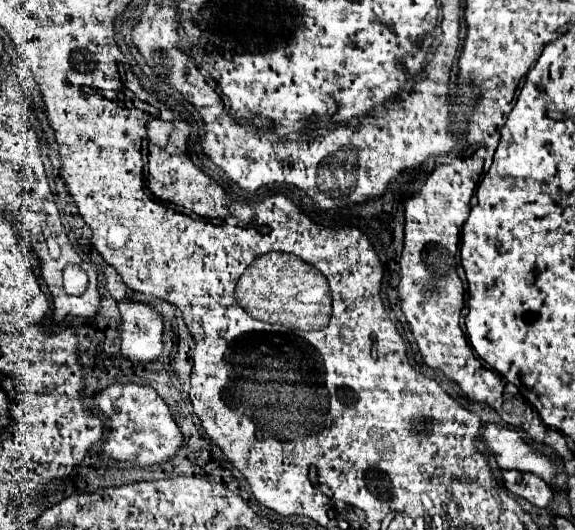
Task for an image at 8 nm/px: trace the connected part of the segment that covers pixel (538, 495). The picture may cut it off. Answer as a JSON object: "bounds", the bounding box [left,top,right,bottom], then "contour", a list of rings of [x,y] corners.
{"bounds":[503,470,555,508],"contour":[[[505,470],[503,484],[515,496],[529,500],[537,508],[551,508],[551,504],[555,502],[551,486],[547,482],[541,482],[541,478],[537,478],[535,474],[517,474],[517,470]]]}

